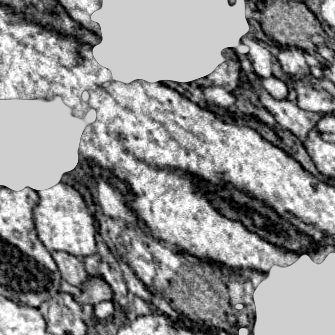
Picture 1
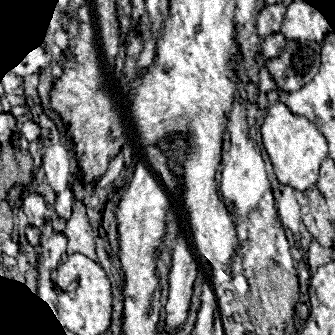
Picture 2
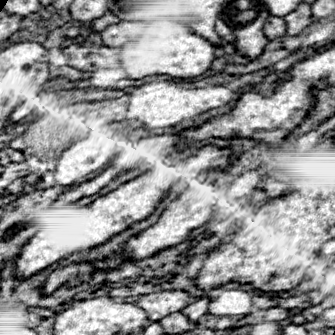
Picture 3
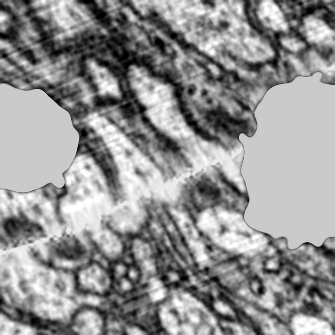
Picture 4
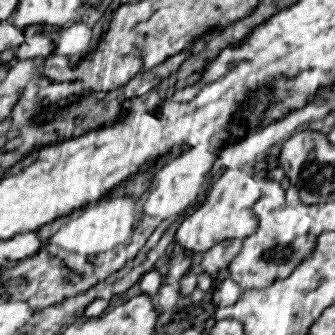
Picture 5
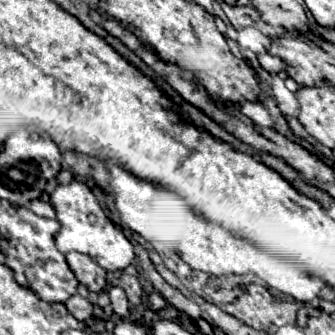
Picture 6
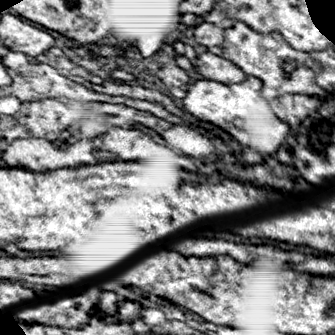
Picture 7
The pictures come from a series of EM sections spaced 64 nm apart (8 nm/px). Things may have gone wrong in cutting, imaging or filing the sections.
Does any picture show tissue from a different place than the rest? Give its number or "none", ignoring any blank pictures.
none

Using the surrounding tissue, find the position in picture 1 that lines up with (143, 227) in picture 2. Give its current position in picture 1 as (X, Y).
(246, 161)

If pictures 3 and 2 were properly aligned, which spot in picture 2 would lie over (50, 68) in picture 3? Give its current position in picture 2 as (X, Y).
(325, 260)

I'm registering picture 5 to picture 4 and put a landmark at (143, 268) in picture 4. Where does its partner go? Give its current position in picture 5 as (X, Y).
(181, 279)

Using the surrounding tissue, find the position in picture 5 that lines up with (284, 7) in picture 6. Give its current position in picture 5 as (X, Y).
(42, 2)

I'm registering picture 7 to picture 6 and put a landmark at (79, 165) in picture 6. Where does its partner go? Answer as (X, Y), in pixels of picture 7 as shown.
(282, 172)

